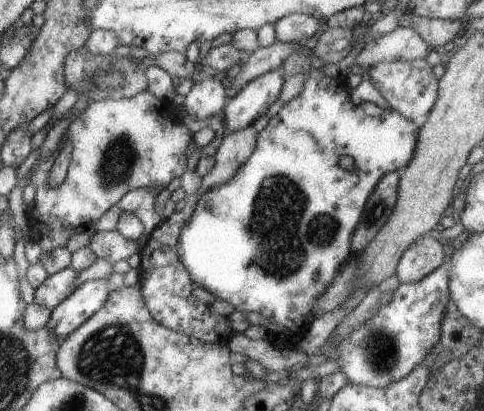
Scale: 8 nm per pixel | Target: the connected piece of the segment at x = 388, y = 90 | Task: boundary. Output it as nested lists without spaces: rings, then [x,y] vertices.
[[[425,59],[379,62],[369,69],[369,75],[375,89],[381,93],[389,106],[418,125],[425,120],[437,100],[439,80],[435,76],[433,67]]]

